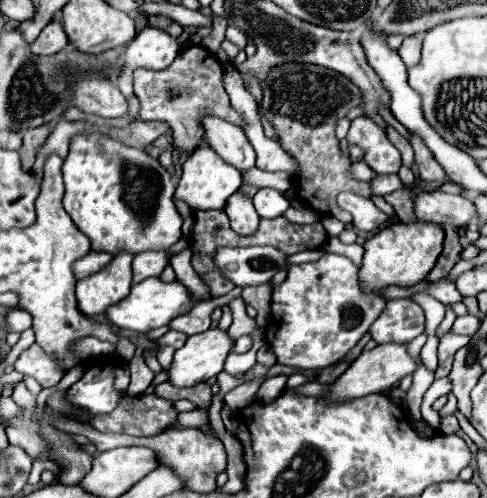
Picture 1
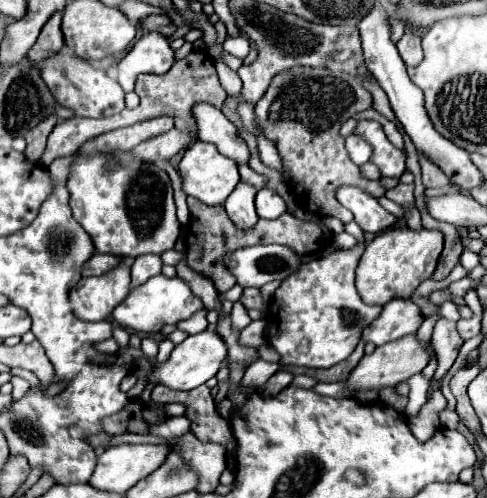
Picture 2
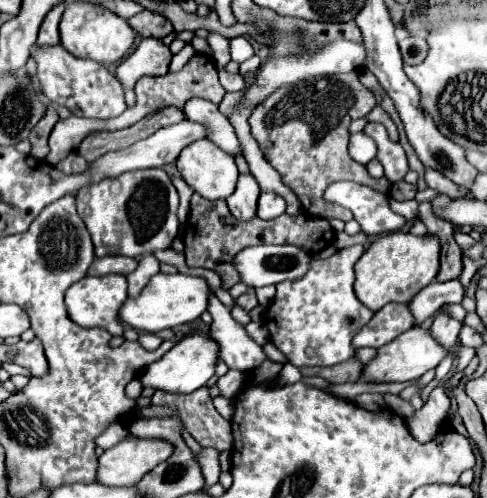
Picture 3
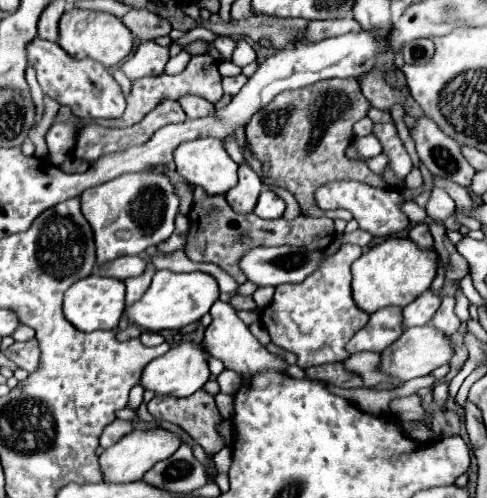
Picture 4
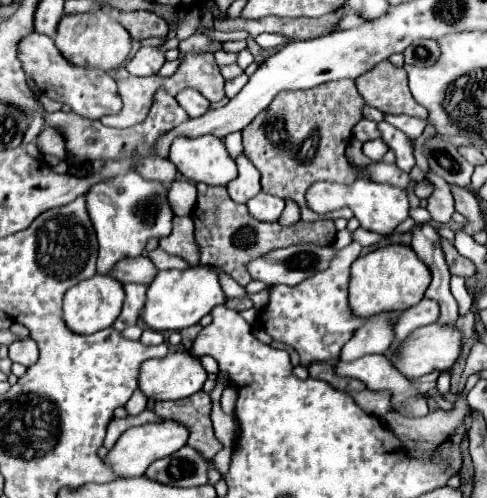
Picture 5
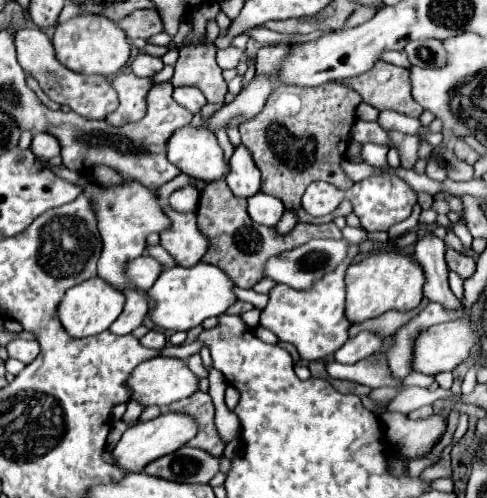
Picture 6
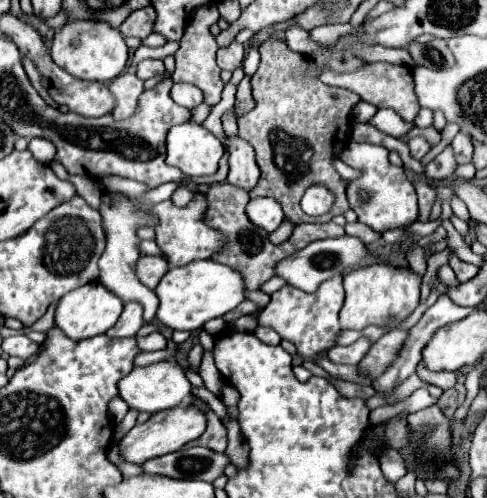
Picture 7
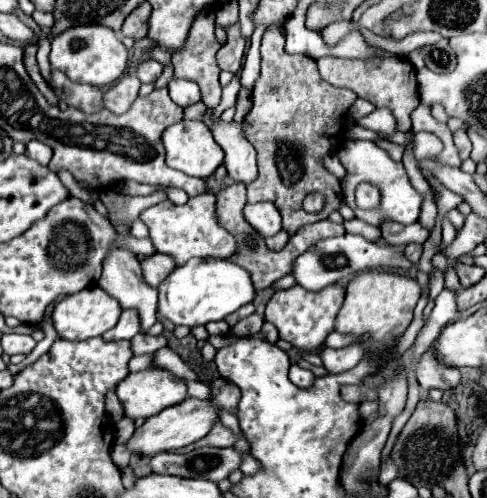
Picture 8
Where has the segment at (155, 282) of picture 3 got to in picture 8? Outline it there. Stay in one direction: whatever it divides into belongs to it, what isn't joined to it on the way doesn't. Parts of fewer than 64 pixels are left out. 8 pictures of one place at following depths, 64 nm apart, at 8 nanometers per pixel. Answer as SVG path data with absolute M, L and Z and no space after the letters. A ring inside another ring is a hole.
M192 258L184 266L174 268L168 278L158 286L158 314L174 326L204 326L212 320L224 320L240 306L254 300L256 292L250 274L244 268L222 258Z

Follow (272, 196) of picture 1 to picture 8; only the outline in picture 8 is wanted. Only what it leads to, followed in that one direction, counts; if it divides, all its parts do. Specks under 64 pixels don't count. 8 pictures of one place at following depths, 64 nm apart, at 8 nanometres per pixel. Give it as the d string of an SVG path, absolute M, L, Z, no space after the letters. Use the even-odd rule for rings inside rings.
M272 202L246 204L244 218L264 236L274 236L282 228L282 216Z

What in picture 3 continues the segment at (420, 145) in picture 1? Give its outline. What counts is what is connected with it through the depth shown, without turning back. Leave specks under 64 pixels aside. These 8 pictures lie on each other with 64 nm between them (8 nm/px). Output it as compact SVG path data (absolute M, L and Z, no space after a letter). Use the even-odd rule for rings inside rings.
M424 168L424 180L426 180L428 188L434 188L434 190L446 194L446 196L452 196L454 198L454 192L444 192L444 190L456 190L456 198L462 196L460 190L458 190L458 186L452 184L452 180L448 180L446 176L442 176L440 172L436 172L432 168Z

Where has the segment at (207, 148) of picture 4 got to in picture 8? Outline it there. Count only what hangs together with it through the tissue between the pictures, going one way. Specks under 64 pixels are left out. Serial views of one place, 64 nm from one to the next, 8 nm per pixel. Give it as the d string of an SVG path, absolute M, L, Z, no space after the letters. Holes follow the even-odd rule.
M182 120L164 130L166 164L188 176L208 178L224 158L210 128L204 122Z

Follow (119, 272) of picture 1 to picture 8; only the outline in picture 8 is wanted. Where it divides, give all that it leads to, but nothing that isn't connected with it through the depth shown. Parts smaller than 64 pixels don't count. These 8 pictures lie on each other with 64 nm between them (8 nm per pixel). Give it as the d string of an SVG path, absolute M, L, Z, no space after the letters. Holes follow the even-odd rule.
M88 286L80 292L70 294L64 300L60 300L52 312L52 320L54 320L54 328L60 338L86 340L92 336L102 336L106 330L110 330L118 322L120 314L122 314L120 304L116 304L116 300L112 300L112 296L108 296L108 292L104 292L100 286Z

